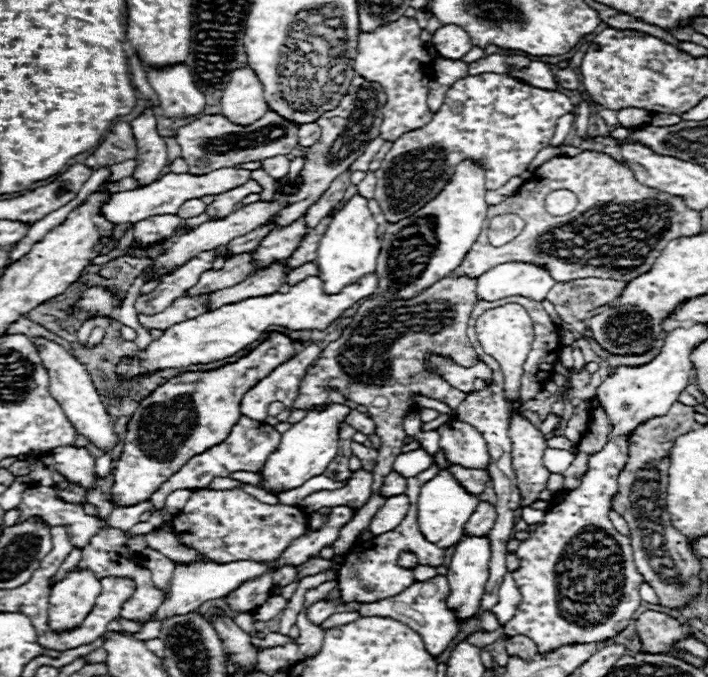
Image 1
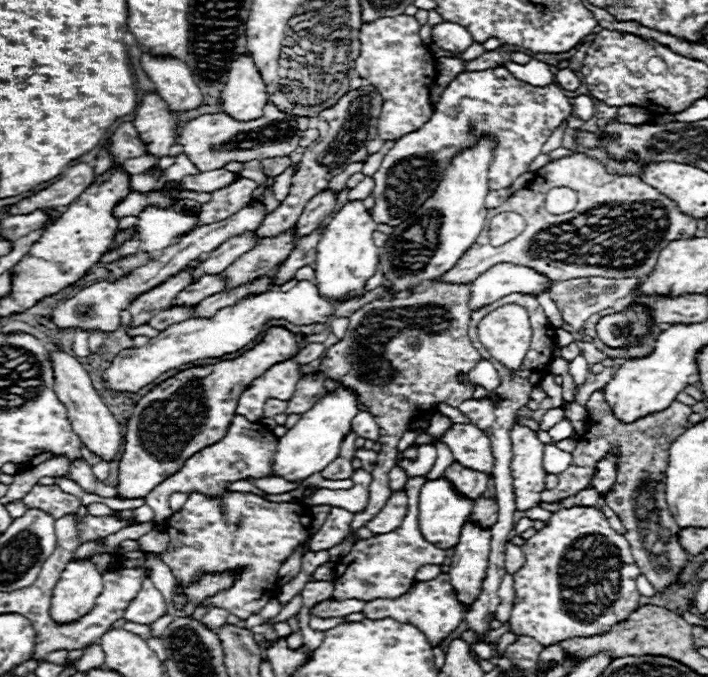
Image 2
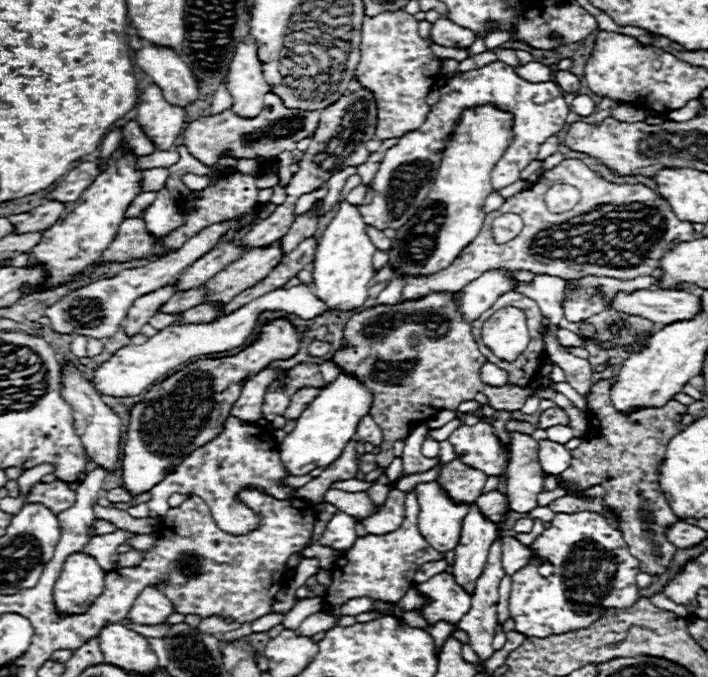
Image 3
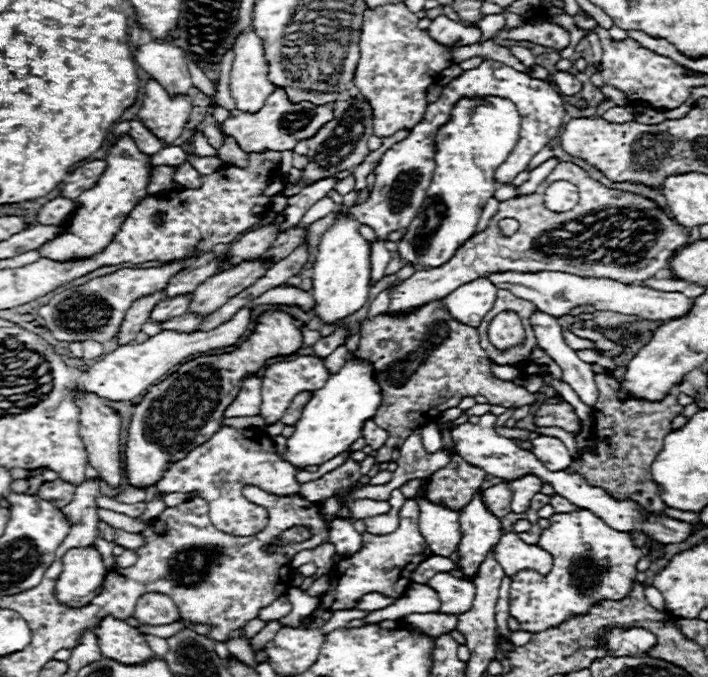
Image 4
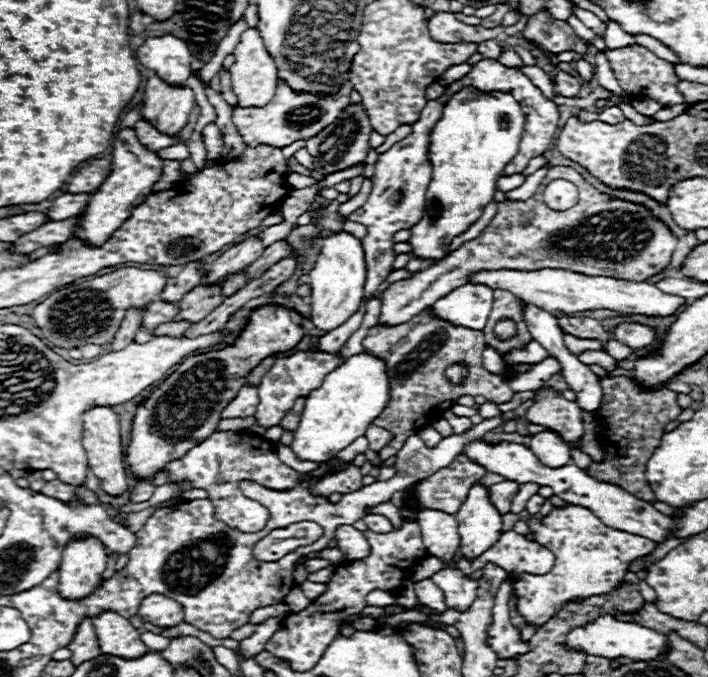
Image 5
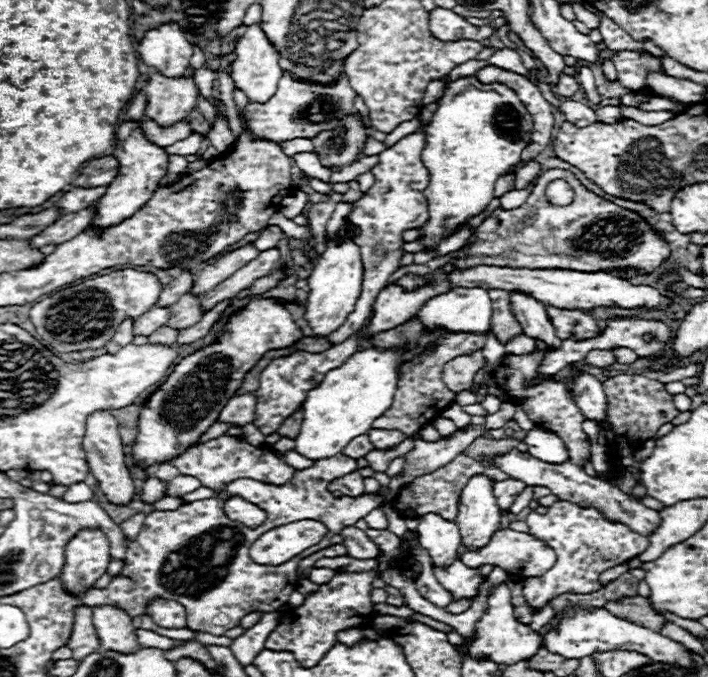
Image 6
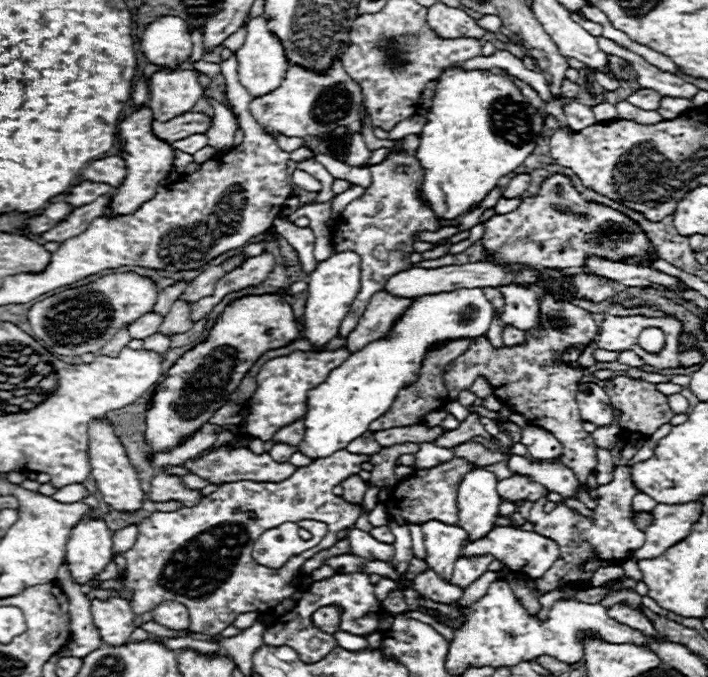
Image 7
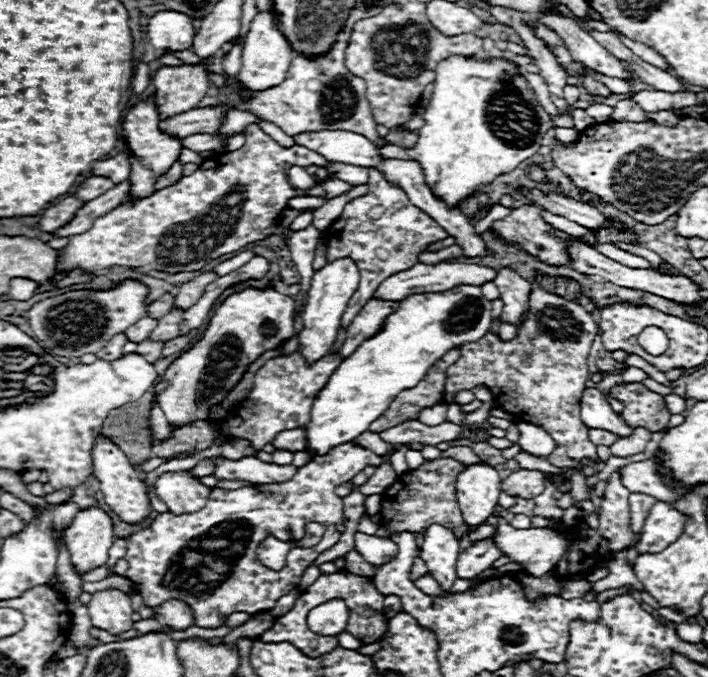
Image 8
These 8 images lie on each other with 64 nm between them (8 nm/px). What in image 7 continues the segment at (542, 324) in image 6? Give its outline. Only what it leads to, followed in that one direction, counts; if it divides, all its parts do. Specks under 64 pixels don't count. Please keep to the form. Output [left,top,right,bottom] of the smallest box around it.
[486,286,540,348]

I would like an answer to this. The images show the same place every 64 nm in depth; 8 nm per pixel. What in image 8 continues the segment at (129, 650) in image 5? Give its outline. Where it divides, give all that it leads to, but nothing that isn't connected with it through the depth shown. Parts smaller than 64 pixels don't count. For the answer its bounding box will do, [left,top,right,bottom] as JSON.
[88,590,134,634]

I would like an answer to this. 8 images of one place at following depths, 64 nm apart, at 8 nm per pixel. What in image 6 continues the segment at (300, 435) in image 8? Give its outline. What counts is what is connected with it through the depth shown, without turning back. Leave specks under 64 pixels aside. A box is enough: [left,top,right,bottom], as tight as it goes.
[278,410,302,438]

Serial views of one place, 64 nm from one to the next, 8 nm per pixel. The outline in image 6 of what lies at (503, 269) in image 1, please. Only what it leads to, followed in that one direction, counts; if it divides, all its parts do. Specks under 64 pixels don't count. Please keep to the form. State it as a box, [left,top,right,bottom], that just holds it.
[416,288,492,334]

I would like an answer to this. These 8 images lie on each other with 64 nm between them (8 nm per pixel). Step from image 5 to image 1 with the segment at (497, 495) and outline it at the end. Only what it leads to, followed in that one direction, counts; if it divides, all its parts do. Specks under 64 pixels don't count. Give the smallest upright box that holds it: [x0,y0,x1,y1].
[464,502,496,536]

